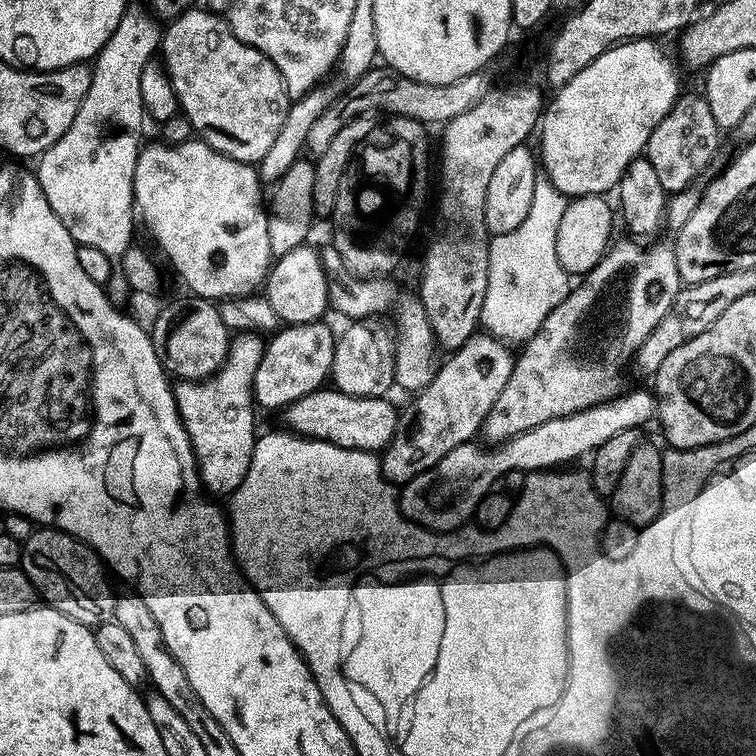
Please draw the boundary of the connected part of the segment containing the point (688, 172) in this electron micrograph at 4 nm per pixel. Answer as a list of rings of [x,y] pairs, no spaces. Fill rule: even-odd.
[[[681,94],[677,98],[670,114],[666,114],[666,118],[654,126],[646,149],[646,159],[658,173],[665,193],[681,192],[697,183],[696,179],[707,170],[708,163],[716,156],[720,136],[722,129],[718,122],[714,122],[714,114],[710,114],[710,106],[702,94]]]

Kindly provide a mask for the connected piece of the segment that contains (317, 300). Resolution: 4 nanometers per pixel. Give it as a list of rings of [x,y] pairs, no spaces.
[[[305,242],[302,246],[298,246],[286,254],[275,257],[272,267],[268,270],[268,278],[264,282],[262,295],[270,302],[270,306],[274,306],[274,314],[278,314],[278,318],[285,325],[309,324],[315,320],[324,320],[326,316],[324,311],[329,311],[329,283],[328,275],[324,269],[323,255],[319,251],[315,252],[311,248],[311,243]]]

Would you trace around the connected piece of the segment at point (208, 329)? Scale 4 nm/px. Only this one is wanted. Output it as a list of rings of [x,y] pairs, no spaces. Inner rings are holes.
[[[187,298],[168,304],[150,324],[152,344],[165,372],[177,381],[207,380],[215,372],[219,372],[228,357],[230,333],[226,322],[222,322],[219,307],[211,300]]]

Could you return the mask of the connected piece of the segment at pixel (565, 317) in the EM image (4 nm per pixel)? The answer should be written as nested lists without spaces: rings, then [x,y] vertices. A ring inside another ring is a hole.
[[[623,238],[611,245],[605,253],[604,257],[598,262],[586,276],[579,281],[580,284],[569,291],[568,296],[559,304],[554,306],[554,310],[550,310],[550,314],[546,318],[546,322],[542,322],[542,326],[533,334],[523,345],[522,351],[516,356],[516,365],[510,374],[510,379],[506,381],[506,387],[502,389],[502,394],[498,394],[498,402],[494,402],[494,406],[490,406],[490,414],[486,414],[484,419],[484,427],[482,436],[485,436],[489,445],[504,444],[510,438],[514,438],[518,434],[522,434],[526,430],[534,430],[534,426],[542,426],[542,422],[550,422],[554,418],[562,418],[569,416],[575,412],[581,412],[587,408],[593,408],[599,404],[604,404],[608,400],[615,400],[617,396],[625,391],[624,385],[624,367],[631,365],[636,358],[636,352],[646,342],[646,338],[650,338],[650,330],[654,330],[654,326],[658,326],[658,322],[662,322],[662,318],[666,318],[666,314],[670,310],[670,306],[674,302],[674,298],[680,293],[682,281],[678,274],[678,262],[676,261],[676,249],[671,243],[660,244],[661,242],[652,242],[645,246],[643,243],[637,242],[632,238]]]

